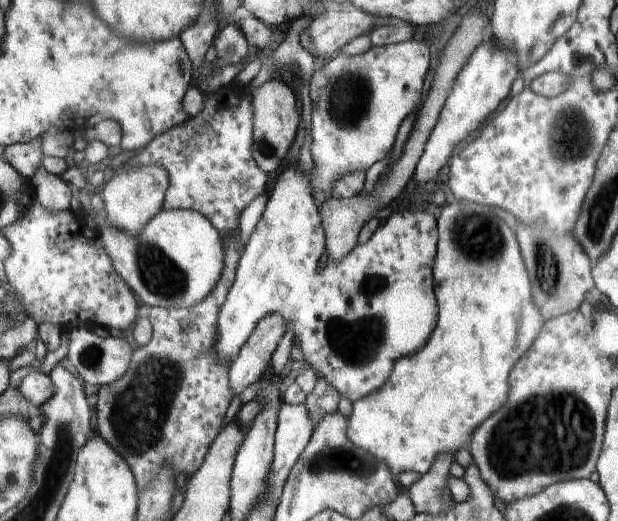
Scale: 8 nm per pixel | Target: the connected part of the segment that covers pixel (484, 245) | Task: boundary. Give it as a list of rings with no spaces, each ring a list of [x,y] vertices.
[[[455,199],[451,204],[446,204],[441,212],[441,216],[437,220],[438,223],[438,252],[434,262],[434,290],[437,292],[438,301],[438,324],[435,329],[435,338],[431,338],[427,342],[427,350],[423,348],[417,354],[401,357],[395,361],[394,372],[387,378],[385,385],[374,393],[369,393],[366,397],[360,398],[358,401],[352,401],[352,412],[348,418],[347,435],[351,442],[357,444],[359,448],[367,450],[369,454],[373,454],[377,460],[383,460],[392,474],[397,475],[402,472],[417,472],[423,474],[429,472],[435,458],[439,454],[451,454],[459,452],[461,448],[468,448],[468,442],[471,439],[471,434],[478,429],[481,422],[485,422],[487,418],[495,410],[499,410],[505,400],[507,400],[507,392],[509,392],[509,384],[507,384],[507,376],[513,368],[513,364],[526,354],[527,350],[533,345],[535,338],[543,329],[543,324],[546,320],[543,314],[539,312],[539,308],[533,304],[531,298],[531,281],[530,275],[527,274],[526,263],[523,264],[523,256],[519,252],[515,234],[511,232],[511,228],[507,226],[507,222],[495,214],[495,210],[487,205],[475,204],[474,202]]]

